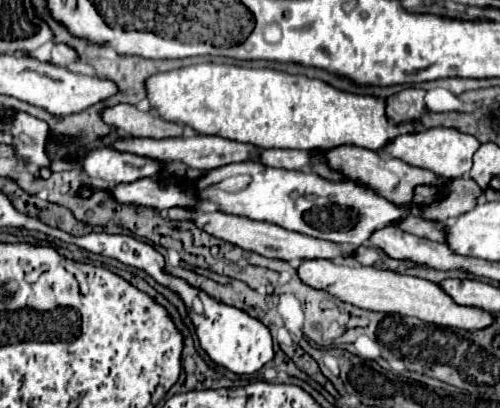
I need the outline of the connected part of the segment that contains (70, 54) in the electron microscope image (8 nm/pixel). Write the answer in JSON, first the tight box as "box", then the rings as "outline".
{"box":[53,43,77,65],"outline":[[[59,43],[53,47],[53,63],[61,63],[61,65],[69,65],[77,59],[77,53],[73,49],[69,49],[67,45]]]}

